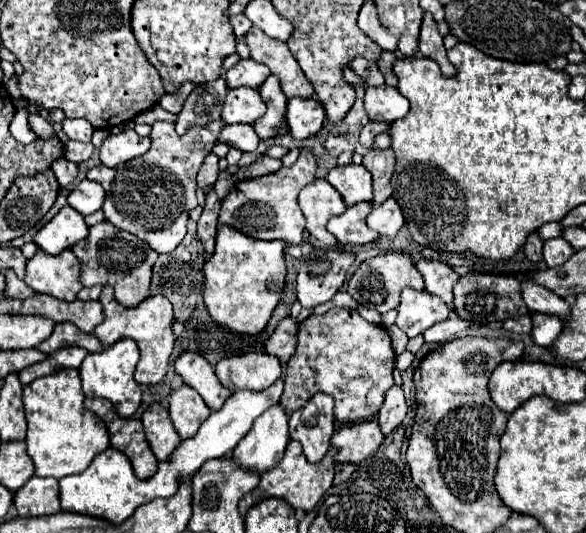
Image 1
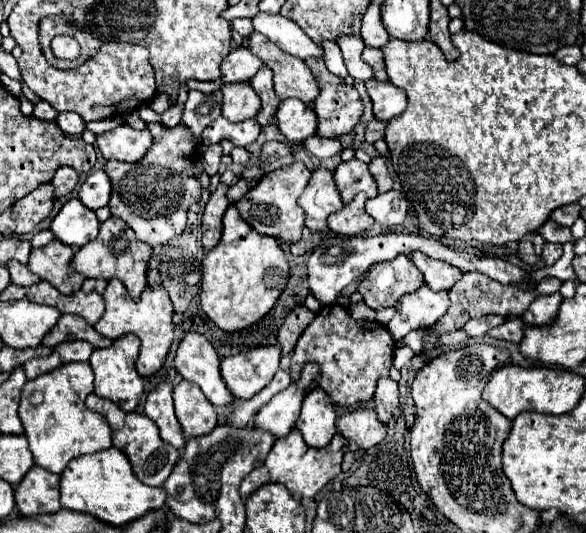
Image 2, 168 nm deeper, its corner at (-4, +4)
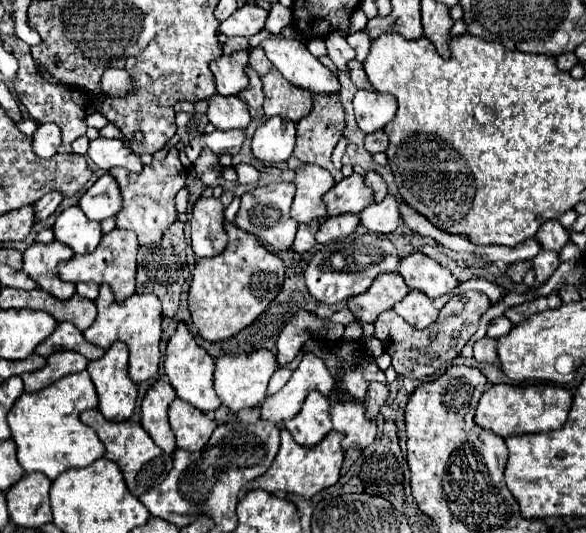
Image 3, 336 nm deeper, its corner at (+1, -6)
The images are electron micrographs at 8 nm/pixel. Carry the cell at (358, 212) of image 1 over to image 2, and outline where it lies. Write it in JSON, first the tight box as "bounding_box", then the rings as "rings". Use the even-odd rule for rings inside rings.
{"bounding_box":[328,193,374,235],"rings":[[[358,193],[352,203],[344,205],[340,211],[332,213],[328,217],[328,227],[330,231],[338,233],[338,235],[364,235],[366,229],[370,229],[374,225],[372,217],[364,211],[364,203],[366,203],[366,195]]]}

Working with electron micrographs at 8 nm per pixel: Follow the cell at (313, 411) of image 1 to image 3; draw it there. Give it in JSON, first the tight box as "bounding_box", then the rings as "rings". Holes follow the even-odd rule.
{"bounding_box":[283,391,333,447],"rings":[[[311,391],[301,407],[301,411],[283,421],[285,429],[293,435],[293,439],[305,447],[313,447],[319,443],[333,427],[329,413],[329,399],[319,391]]]}

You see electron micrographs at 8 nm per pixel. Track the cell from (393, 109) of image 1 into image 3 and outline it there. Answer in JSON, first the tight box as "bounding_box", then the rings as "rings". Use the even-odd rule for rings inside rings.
{"bounding_box":[353,91,397,133],"rings":[[[357,91],[353,99],[355,119],[363,133],[383,129],[397,111],[397,99],[381,91]]]}

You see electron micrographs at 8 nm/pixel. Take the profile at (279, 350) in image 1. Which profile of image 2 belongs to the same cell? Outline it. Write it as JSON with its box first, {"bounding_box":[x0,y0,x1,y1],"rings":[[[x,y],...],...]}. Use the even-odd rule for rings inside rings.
{"bounding_box":[278,305,314,355],"rings":[[[304,305],[294,307],[288,317],[284,319],[280,331],[278,331],[278,343],[282,347],[282,355],[290,355],[298,337],[302,335],[302,331],[306,329],[306,325],[314,319],[314,313],[310,309],[306,309]]]}

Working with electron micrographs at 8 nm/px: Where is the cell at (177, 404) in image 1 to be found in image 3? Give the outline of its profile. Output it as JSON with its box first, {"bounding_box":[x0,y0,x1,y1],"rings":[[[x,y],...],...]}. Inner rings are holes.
{"bounding_box":[169,399,217,451],"rings":[[[175,399],[171,403],[169,423],[175,433],[177,447],[185,451],[201,451],[217,427],[213,419],[183,399]]]}

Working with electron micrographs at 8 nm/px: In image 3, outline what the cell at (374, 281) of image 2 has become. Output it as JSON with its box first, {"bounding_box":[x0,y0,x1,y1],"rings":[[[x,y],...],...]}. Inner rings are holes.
{"bounding_box":[347,273,409,323],"rings":[[[383,273],[373,281],[373,285],[365,293],[351,297],[347,301],[347,307],[359,321],[373,323],[379,313],[393,309],[393,305],[401,301],[407,293],[409,287],[405,285],[401,275]]]}

